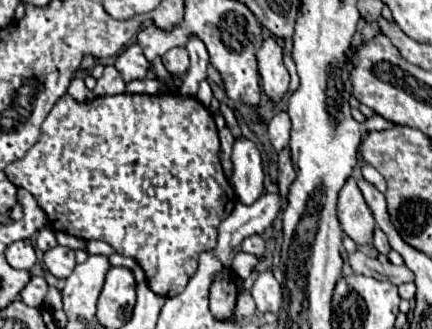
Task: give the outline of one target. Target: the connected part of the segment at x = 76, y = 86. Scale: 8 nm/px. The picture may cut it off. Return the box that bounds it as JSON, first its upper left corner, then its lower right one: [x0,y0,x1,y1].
[68,75,94,101]

